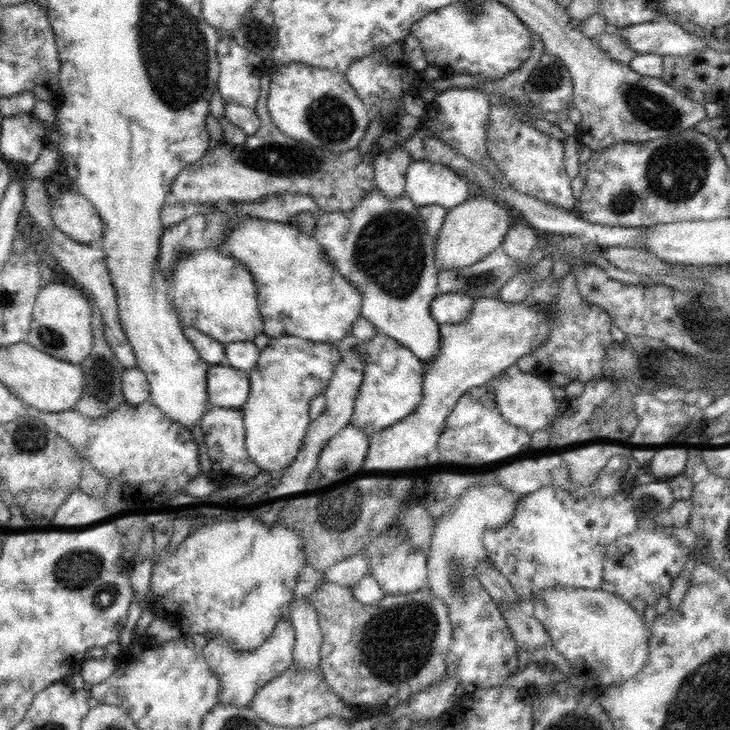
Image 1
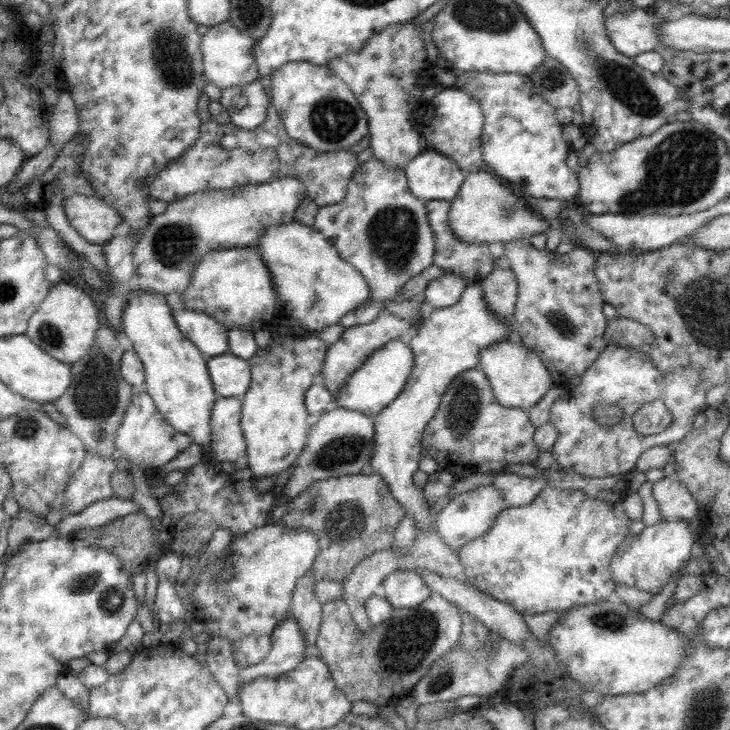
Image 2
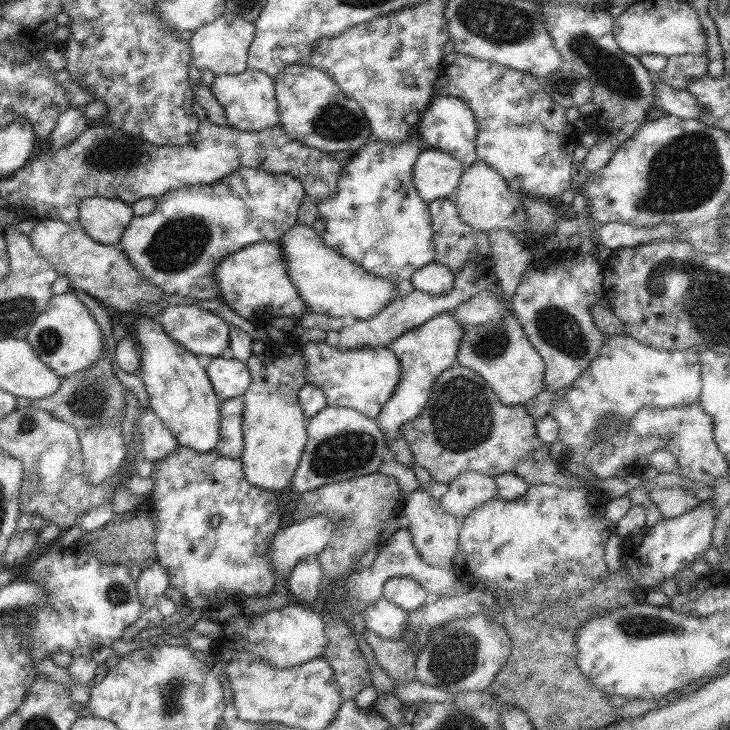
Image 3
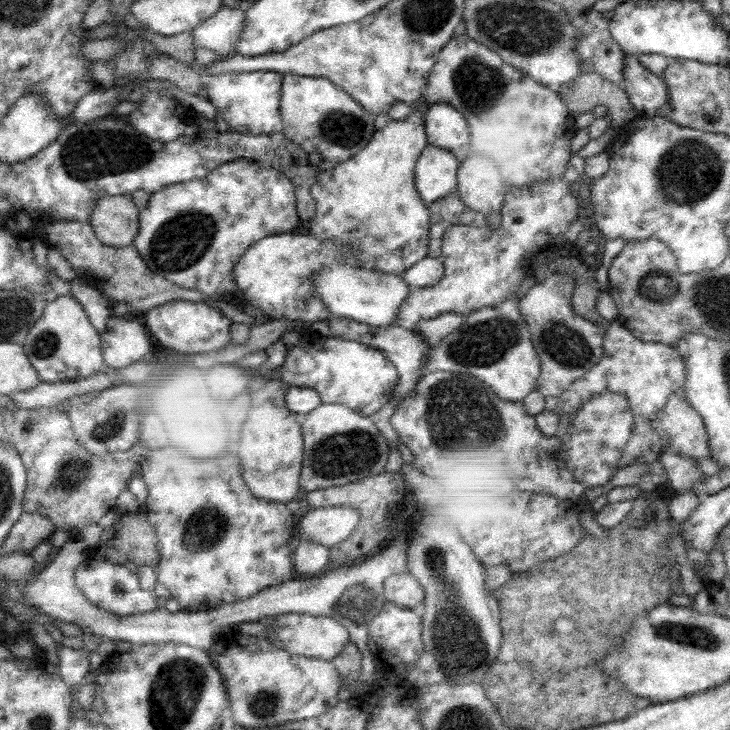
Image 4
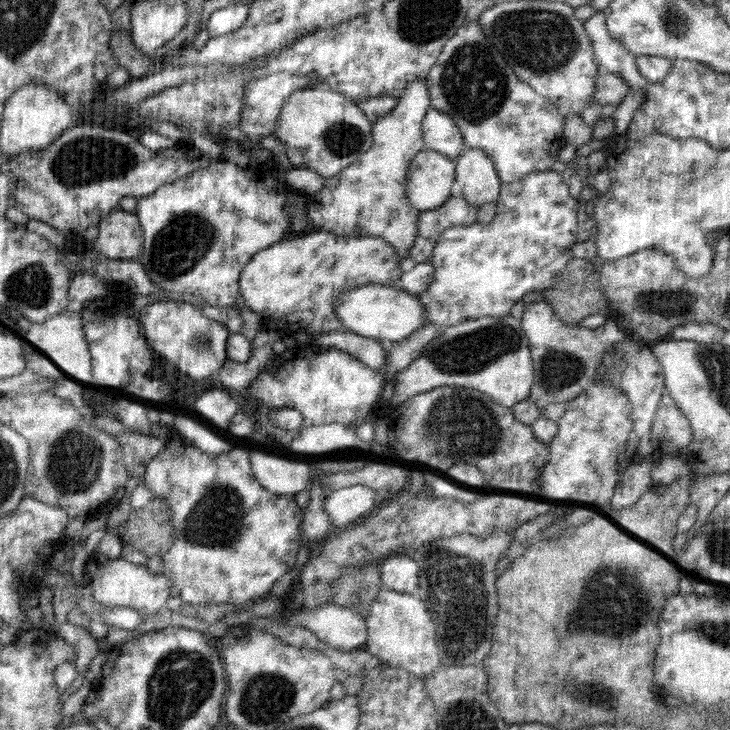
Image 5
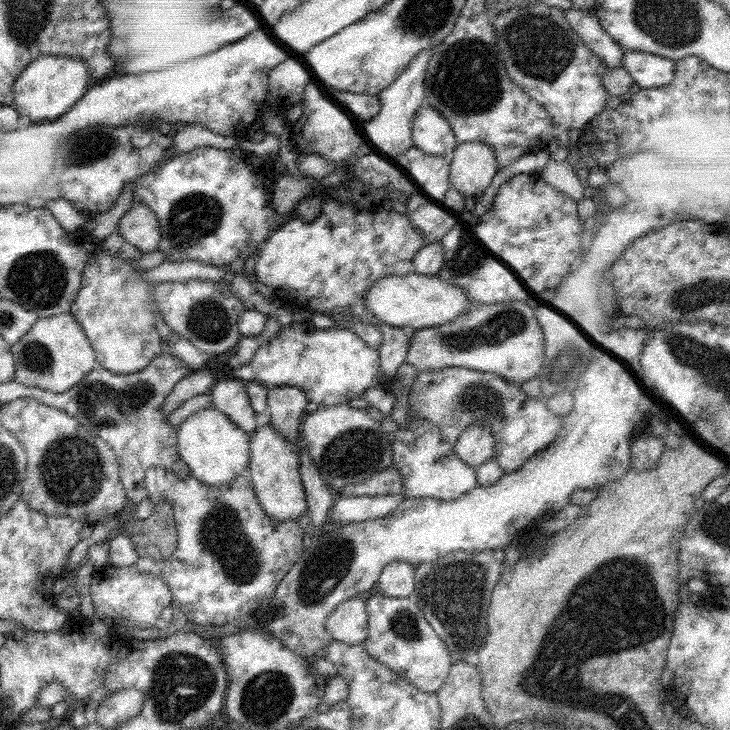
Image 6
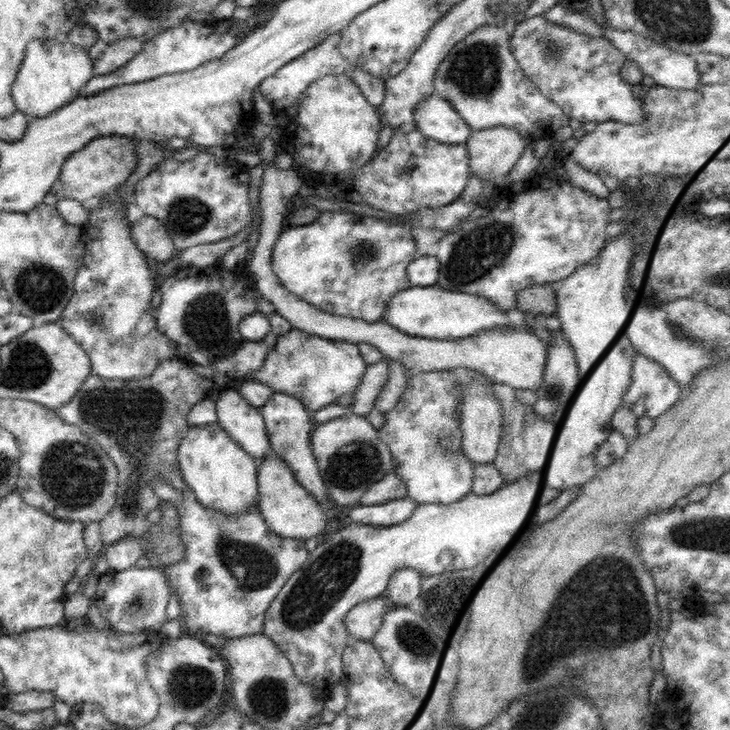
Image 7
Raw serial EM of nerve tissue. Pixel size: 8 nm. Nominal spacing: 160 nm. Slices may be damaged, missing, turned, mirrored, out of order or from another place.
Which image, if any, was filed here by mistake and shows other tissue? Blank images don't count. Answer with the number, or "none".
none

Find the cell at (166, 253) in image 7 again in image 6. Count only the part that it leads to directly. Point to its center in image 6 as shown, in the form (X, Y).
(139, 226)

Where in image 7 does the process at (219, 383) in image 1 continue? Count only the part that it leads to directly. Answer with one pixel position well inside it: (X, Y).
(241, 422)

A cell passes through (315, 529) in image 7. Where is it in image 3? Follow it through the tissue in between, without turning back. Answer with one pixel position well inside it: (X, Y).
(274, 427)

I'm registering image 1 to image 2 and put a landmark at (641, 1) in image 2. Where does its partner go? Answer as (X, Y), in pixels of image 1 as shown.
(641, 5)

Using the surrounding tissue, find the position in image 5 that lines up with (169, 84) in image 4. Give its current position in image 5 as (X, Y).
(166, 92)

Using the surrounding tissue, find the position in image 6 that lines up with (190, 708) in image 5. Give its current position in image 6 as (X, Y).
(189, 712)

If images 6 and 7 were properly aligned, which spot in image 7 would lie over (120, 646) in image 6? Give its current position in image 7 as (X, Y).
(123, 650)

